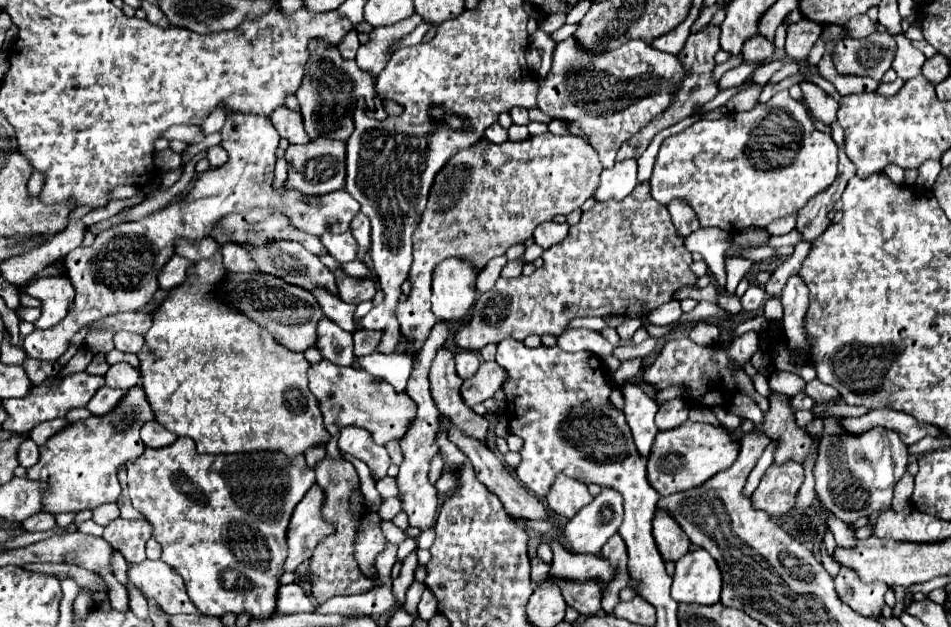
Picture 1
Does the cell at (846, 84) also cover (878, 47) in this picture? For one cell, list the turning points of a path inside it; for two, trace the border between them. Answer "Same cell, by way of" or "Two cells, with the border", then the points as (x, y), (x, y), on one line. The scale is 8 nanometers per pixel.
Two cells, with the border (837, 40), (836, 46), (831, 52), (831, 62), (841, 74), (868, 76), (881, 81)

